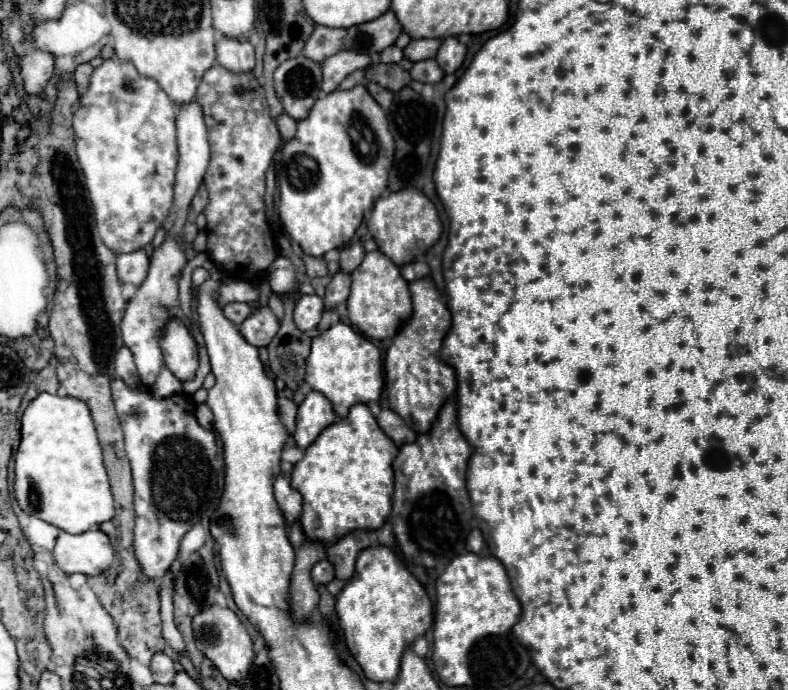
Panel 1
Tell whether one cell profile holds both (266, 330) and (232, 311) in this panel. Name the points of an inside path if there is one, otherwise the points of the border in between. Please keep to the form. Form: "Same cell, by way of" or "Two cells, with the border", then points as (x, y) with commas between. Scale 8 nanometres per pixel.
Two cells, with the border (239, 326), (254, 313), (254, 307), (251, 304)

